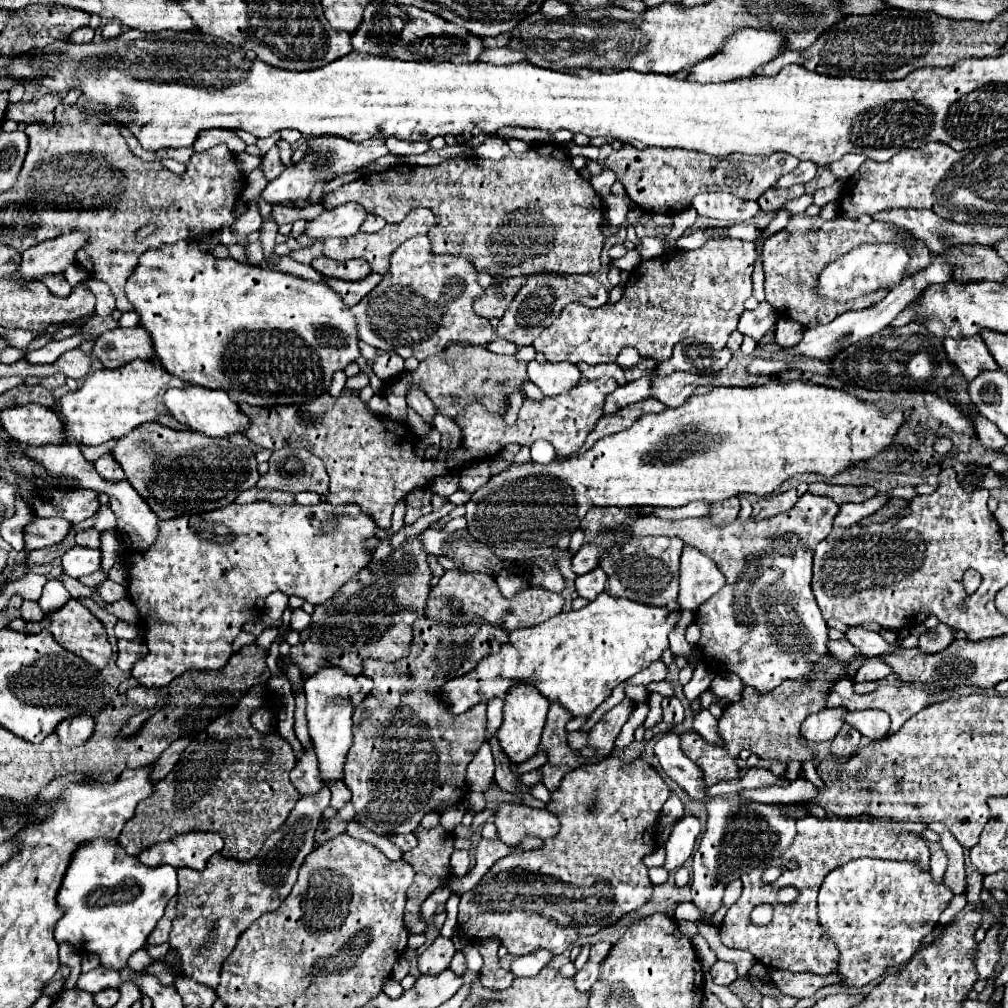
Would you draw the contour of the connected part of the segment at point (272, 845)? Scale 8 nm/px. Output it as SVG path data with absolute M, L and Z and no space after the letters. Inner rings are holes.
M325 788L313 794L313 798L299 798L289 818L269 834L257 856L247 862L213 854L213 858L207 862L207 868L201 872L189 868L177 870L177 916L173 920L169 946L173 952L177 952L175 964L183 968L187 978L217 990L221 966L233 952L241 932L245 932L265 912L277 910L281 900L289 896L293 884L297 882L301 864L305 862L307 854L315 850L313 834L323 810L329 806L329 798L331 792ZM205 930L213 932L213 940L205 938Z

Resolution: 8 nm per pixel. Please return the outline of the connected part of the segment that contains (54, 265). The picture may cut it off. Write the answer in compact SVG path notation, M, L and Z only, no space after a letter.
M69 232L25 250L19 266L19 278L41 280L43 276L65 272L67 266L75 264L75 254L85 244L89 244L89 236L85 232Z

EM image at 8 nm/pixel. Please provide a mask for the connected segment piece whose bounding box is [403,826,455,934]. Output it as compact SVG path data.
M441 826L433 828L433 830L425 830L425 828L417 828L415 830L417 838L419 838L419 846L405 852L403 858L417 870L417 876L413 880L413 884L409 886L409 892L407 892L407 904L405 904L405 926L409 932L425 932L427 930L427 922L421 920L421 904L441 886L447 886L449 878L451 878L451 864L449 864L449 858L451 858L451 852L455 850L453 848L453 836L449 832L445 832Z

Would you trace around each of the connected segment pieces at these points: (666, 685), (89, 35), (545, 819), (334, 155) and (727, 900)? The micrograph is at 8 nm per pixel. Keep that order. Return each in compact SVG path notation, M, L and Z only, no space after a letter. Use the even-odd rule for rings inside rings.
M664 680L660 682L652 682L646 686L649 693L658 692L663 697L674 696L674 689L670 682Z
M83 27L75 30L73 34L71 34L71 42L77 44L85 44L91 42L93 40L93 36L95 36L95 30L91 30L90 27Z
M503 804L495 812L499 840L507 846L519 844L527 836L553 838L559 832L559 818L551 810L539 810L517 804Z
M311 138L311 150L305 154L305 158L295 164L293 168L287 168L279 178L267 184L263 190L263 198L267 202L293 202L293 200L307 200L309 190L315 182L321 182L325 174L345 174L345 172L357 172L359 168L367 166L369 162L377 160L389 150L385 146L365 146L365 144L353 144L345 142L343 138Z
M740 878L735 879L727 884L723 896L723 906L730 907L739 899L742 893L742 886L743 884Z

